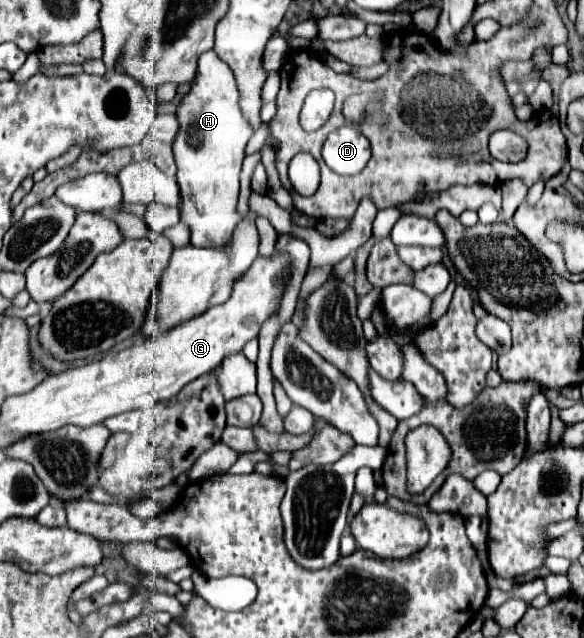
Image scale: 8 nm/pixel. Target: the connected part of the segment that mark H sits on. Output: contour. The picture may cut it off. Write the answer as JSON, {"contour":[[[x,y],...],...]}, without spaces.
{"contour":[[[206,51],[198,59],[198,71],[190,83],[190,91],[180,99],[176,119],[178,135],[174,139],[174,157],[178,165],[178,185],[182,193],[180,219],[192,231],[196,247],[226,247],[234,227],[242,219],[236,213],[240,169],[244,147],[256,133],[250,119],[238,107],[238,85],[230,67],[218,59],[216,51]]]}

